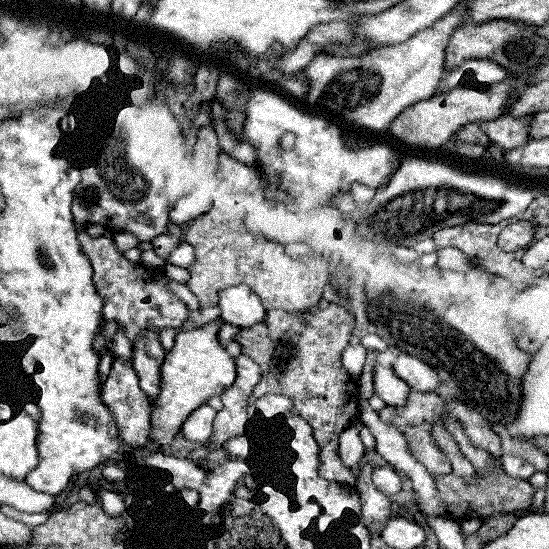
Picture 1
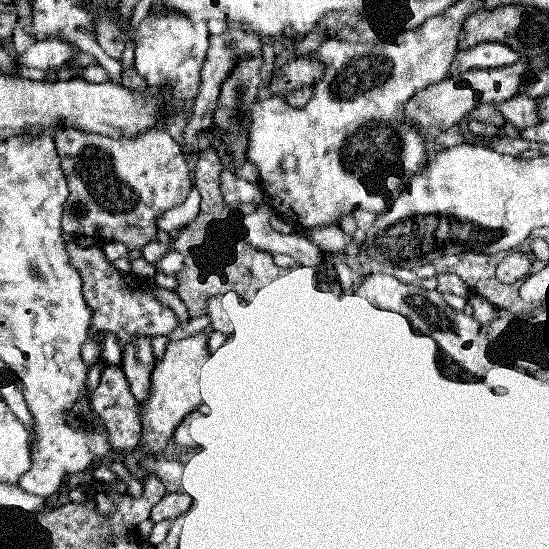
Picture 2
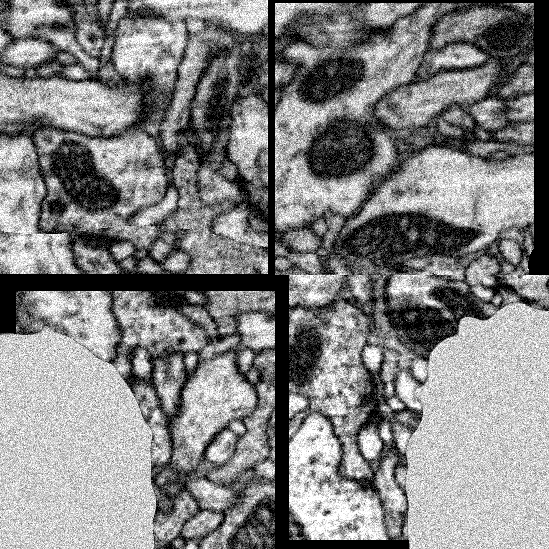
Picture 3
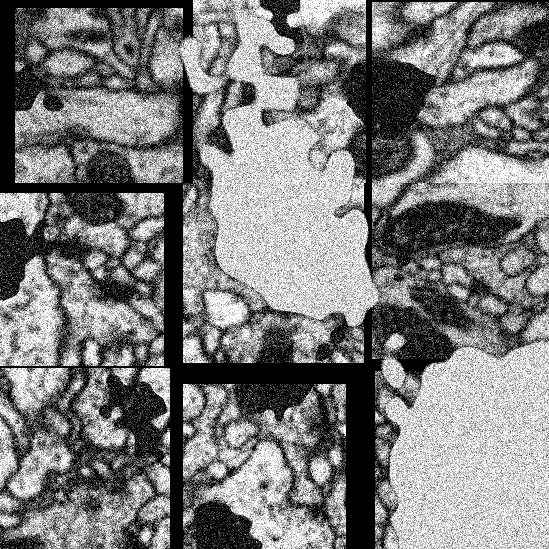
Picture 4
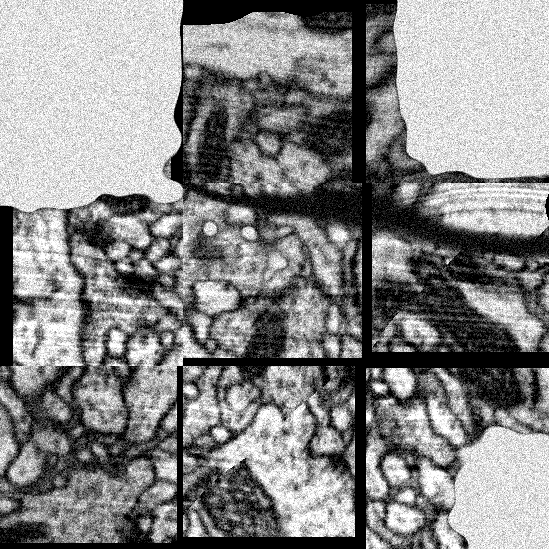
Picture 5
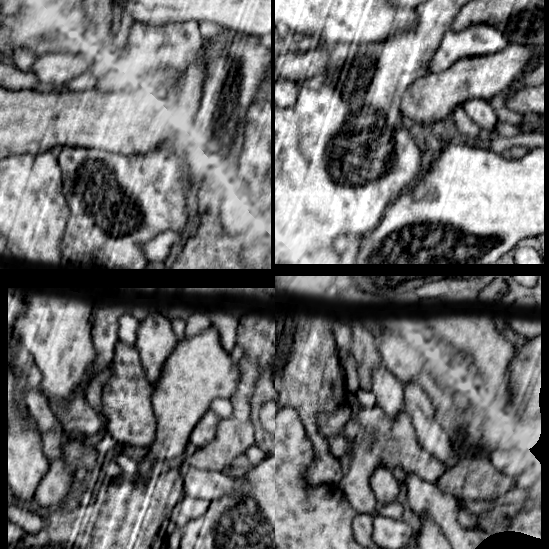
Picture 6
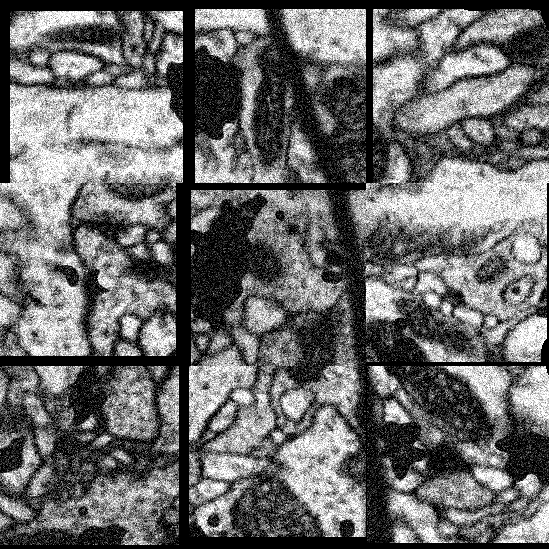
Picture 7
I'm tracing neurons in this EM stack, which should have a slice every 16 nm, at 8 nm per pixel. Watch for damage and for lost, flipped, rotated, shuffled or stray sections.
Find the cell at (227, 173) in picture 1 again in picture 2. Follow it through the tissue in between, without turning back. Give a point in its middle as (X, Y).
(236, 191)

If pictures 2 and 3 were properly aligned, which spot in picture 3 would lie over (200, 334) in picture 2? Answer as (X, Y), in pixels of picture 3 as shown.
(231, 351)

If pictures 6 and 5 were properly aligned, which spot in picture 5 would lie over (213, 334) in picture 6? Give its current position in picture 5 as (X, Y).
(185, 330)

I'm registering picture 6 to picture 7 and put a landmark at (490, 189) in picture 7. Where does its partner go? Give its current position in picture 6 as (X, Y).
(505, 196)

